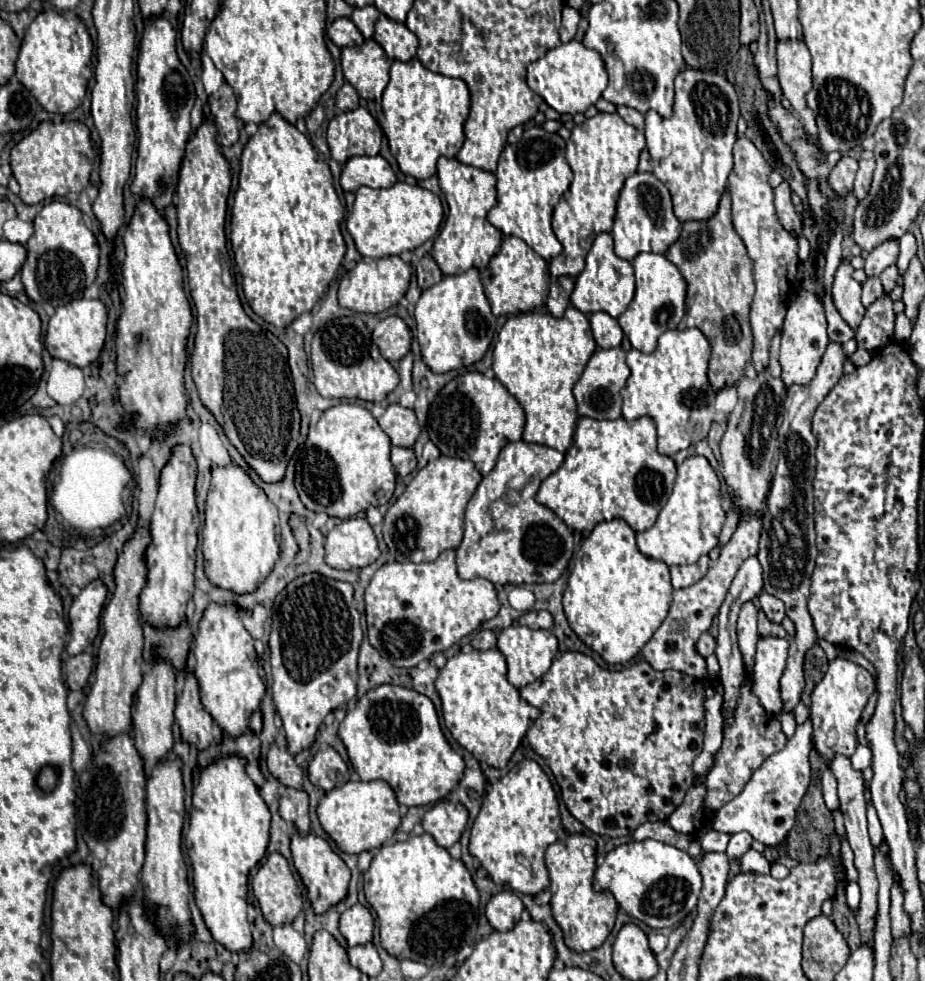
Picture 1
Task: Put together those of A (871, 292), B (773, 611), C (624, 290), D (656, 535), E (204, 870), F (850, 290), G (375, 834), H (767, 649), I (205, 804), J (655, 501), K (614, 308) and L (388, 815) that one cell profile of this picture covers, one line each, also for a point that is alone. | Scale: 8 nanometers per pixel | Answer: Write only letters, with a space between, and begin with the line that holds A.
A
B
C K
D
E I
F
G L
H
J

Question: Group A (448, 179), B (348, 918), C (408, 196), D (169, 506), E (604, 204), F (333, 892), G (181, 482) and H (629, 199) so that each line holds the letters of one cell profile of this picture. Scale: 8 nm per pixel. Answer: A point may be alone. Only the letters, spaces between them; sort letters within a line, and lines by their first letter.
A
B
C
D G
E
F
H

